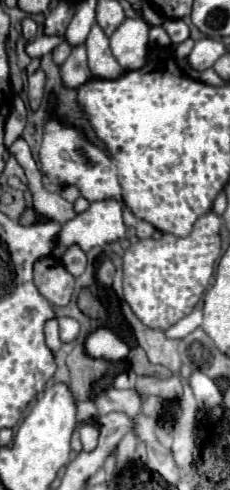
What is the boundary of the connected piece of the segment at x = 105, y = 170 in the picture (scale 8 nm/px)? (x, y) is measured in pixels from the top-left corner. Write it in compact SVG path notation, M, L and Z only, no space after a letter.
M49 96L49 116L43 128L43 144L39 150L39 160L41 160L41 172L43 172L43 186L49 192L61 192L63 186L71 184L77 186L81 196L89 202L95 200L105 200L105 198L119 198L121 196L121 186L117 180L117 170L111 162L111 158L95 146L83 128L65 124L61 116L55 114L55 96Z

